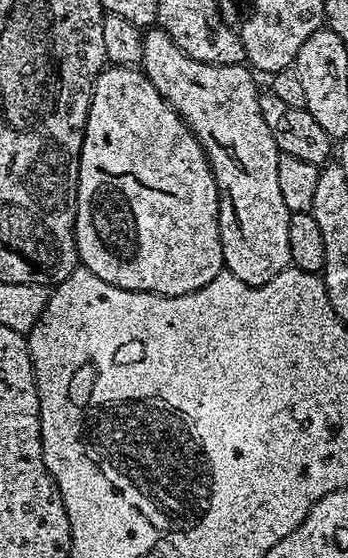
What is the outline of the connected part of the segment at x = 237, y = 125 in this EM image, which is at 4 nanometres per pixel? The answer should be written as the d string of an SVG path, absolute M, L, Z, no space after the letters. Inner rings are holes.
M151 27L143 35L141 72L178 113L199 141L207 162L211 164L211 174L215 177L215 186L219 188L219 238L226 272L237 275L237 279L246 285L265 284L291 265L289 219L292 213L285 207L285 199L281 199L281 190L277 184L277 159L281 154L277 143L273 143L273 135L269 135L269 126L265 119L261 119L261 89L255 86L251 78L252 70L246 64L210 65L189 59L189 55L185 55L185 51L181 51L177 43L169 39L166 31Z

